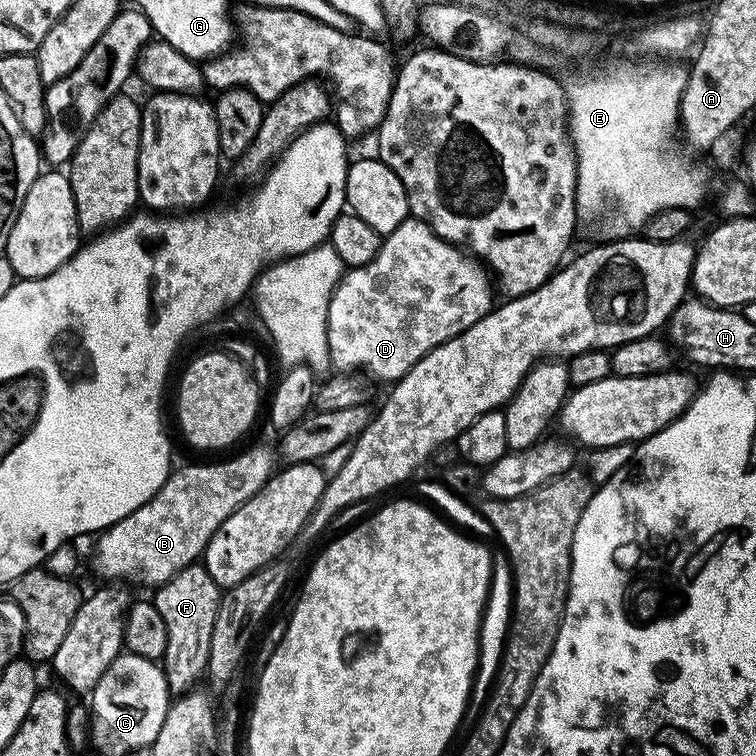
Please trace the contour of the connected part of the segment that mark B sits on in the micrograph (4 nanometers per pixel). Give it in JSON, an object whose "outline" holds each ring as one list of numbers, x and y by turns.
{"outline":[[248,448,241,456,232,456,229,460,220,460,217,464,188,464,185,468,177,467,175,471,169,475,167,482,154,493,148,501,142,506,138,506,138,510,134,510,130,514,126,514,126,518,122,518,116,524,111,524,109,528,99,533,96,544,96,572,100,576,105,576,108,582,128,582,124,580,137,580,140,584,152,584,151,586,159,586,165,584,170,578,174,578,174,574,178,574,178,570,182,570,186,566,197,563,203,557,206,546,210,542,212,535,218,530,218,526,222,526,222,522,226,522,226,518,230,518,232,511,238,506,250,499,254,494,258,494,258,490,262,490,262,486,266,486,266,482,274,474,274,469,278,464,278,456,275,451,272,452,268,448]]}

